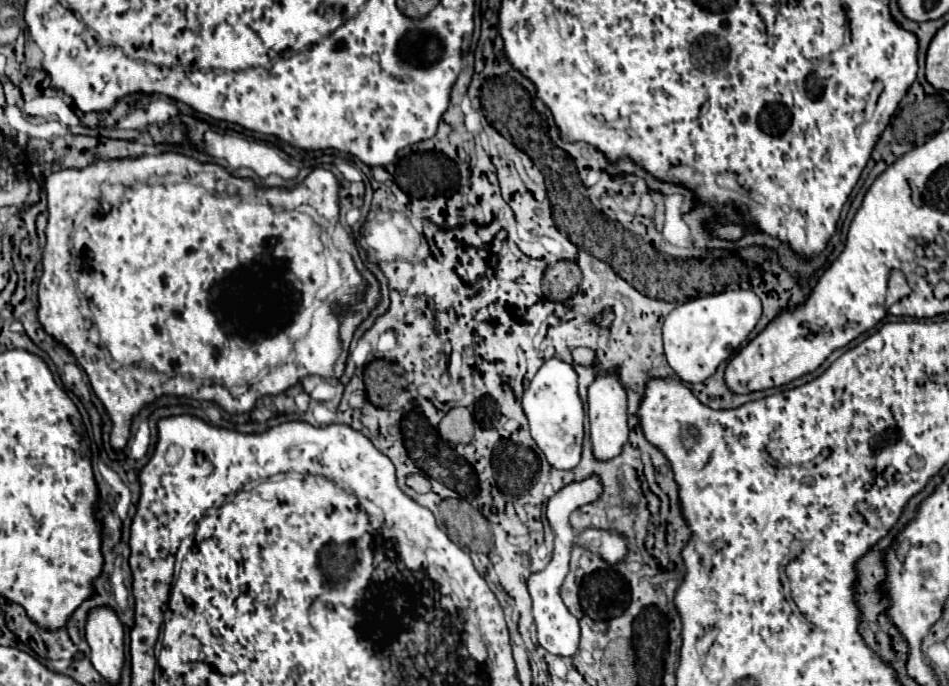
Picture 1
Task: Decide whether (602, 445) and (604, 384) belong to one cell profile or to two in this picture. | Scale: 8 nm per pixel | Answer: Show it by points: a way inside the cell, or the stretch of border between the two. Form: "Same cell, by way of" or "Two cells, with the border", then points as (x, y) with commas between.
Same cell, by way of (612, 415)

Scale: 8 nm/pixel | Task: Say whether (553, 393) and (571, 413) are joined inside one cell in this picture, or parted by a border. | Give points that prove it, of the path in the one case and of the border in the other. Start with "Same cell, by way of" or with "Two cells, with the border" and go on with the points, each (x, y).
Same cell, by way of (559, 405)

